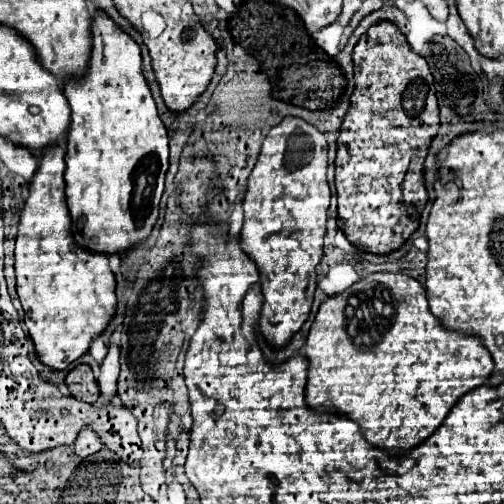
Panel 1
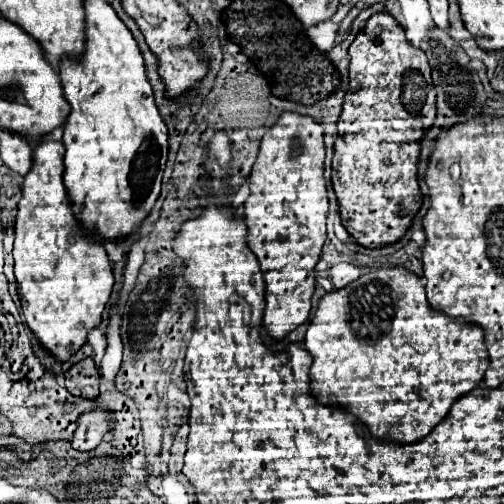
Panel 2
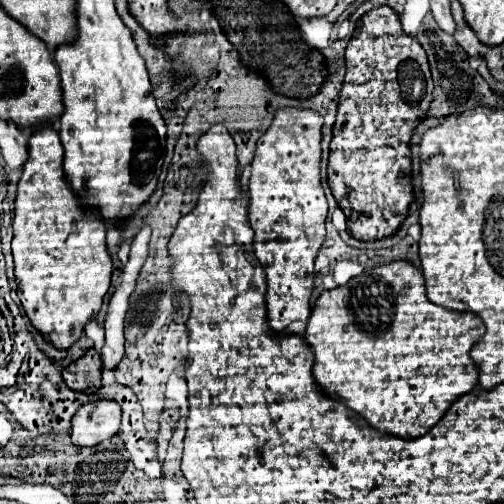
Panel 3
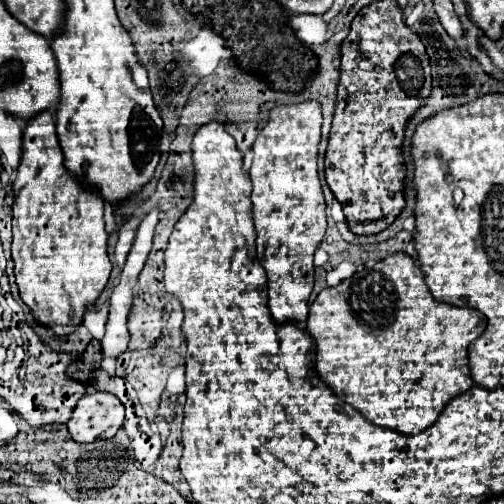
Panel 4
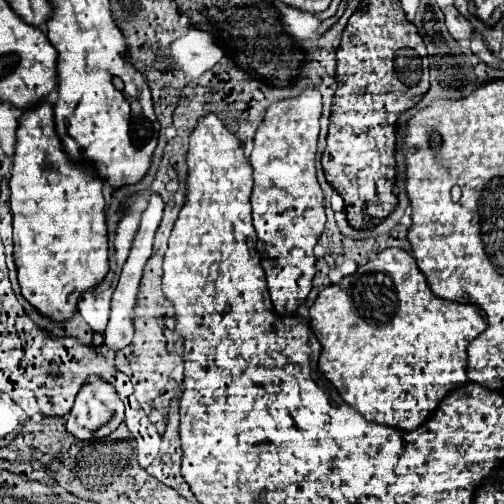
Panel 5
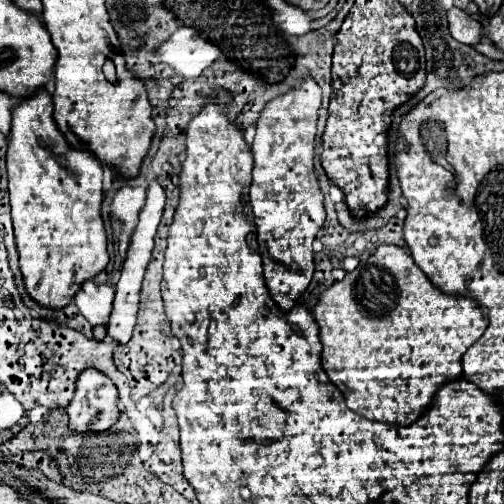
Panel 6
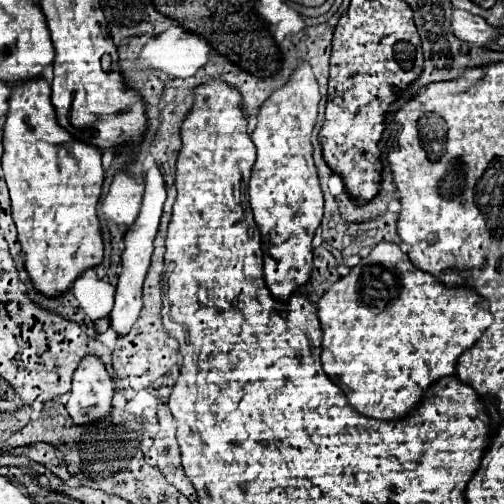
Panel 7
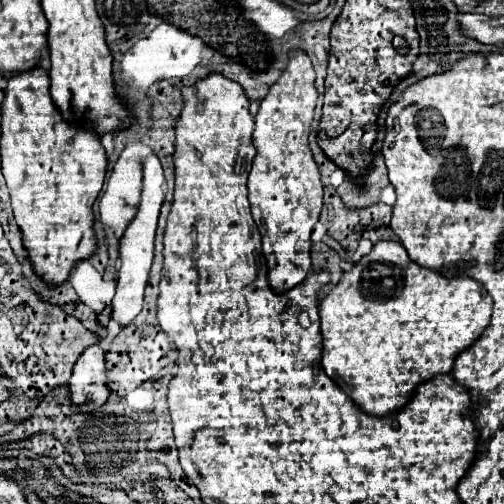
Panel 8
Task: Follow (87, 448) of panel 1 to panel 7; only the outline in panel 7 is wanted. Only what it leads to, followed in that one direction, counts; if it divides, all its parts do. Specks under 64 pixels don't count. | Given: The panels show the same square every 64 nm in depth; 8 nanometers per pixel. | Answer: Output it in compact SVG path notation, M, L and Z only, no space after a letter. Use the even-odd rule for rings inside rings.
M84 356L74 372L70 398L66 402L66 410L70 412L72 420L76 424L90 424L102 420L110 414L112 396L114 384L100 356Z

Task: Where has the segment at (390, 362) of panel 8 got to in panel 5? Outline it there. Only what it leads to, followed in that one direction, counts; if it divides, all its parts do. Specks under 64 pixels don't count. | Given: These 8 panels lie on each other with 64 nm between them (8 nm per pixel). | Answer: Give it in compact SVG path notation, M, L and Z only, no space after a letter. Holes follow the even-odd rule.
M400 248L380 250L364 266L358 266L354 274L324 288L312 304L308 320L312 320L312 330L322 344L318 368L336 386L344 402L370 422L404 430L418 428L448 390L468 382L466 348L486 330L486 318L480 306L438 298L412 254Z

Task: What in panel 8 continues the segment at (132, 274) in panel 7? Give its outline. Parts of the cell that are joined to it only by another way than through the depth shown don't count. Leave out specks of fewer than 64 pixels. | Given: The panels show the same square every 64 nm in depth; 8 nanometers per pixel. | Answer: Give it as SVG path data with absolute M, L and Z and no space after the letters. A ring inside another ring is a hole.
M150 152L144 158L144 186L142 186L142 202L138 206L138 214L134 216L134 220L128 224L124 236L120 238L120 272L118 272L118 284L116 284L116 296L112 300L112 318L118 320L120 326L130 324L130 320L142 310L142 300L144 300L144 288L148 282L148 274L150 274L150 266L152 266L152 252L154 252L154 232L156 232L156 224L158 224L158 214L160 214L160 206L164 202L164 192L162 192L162 184L164 184L164 174L162 174L162 166L160 160L154 152Z

